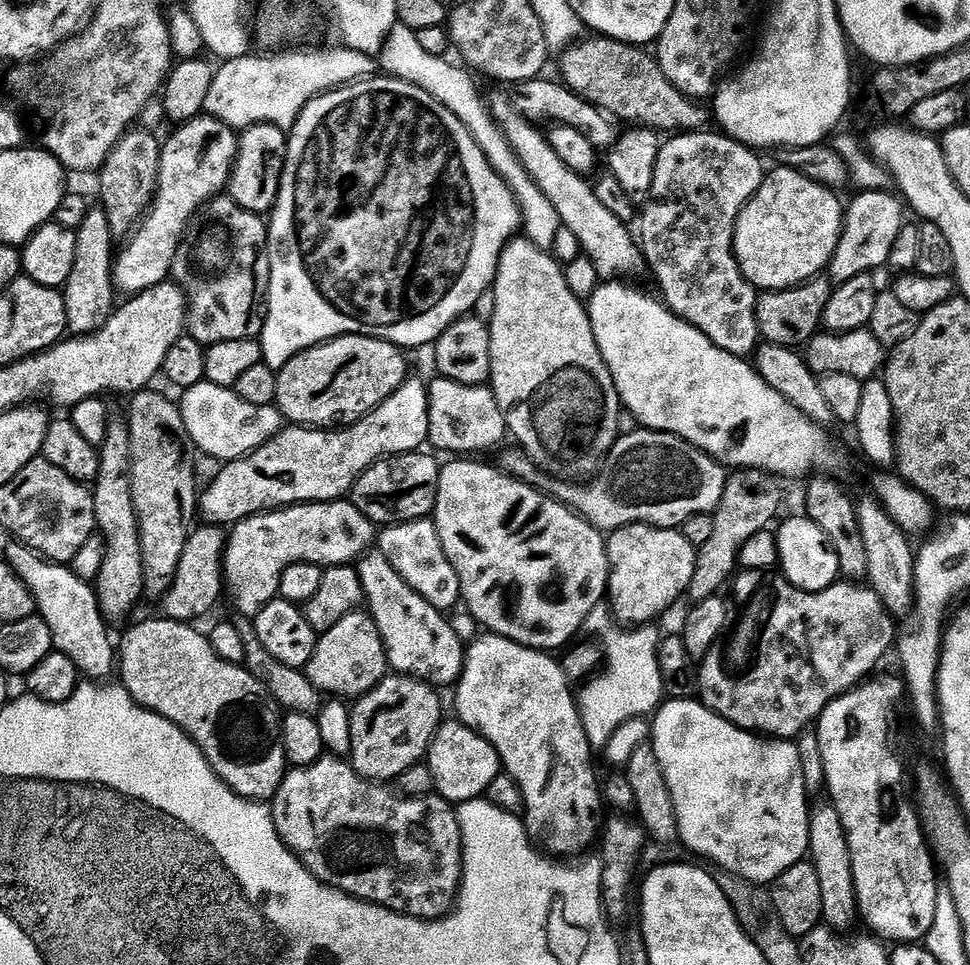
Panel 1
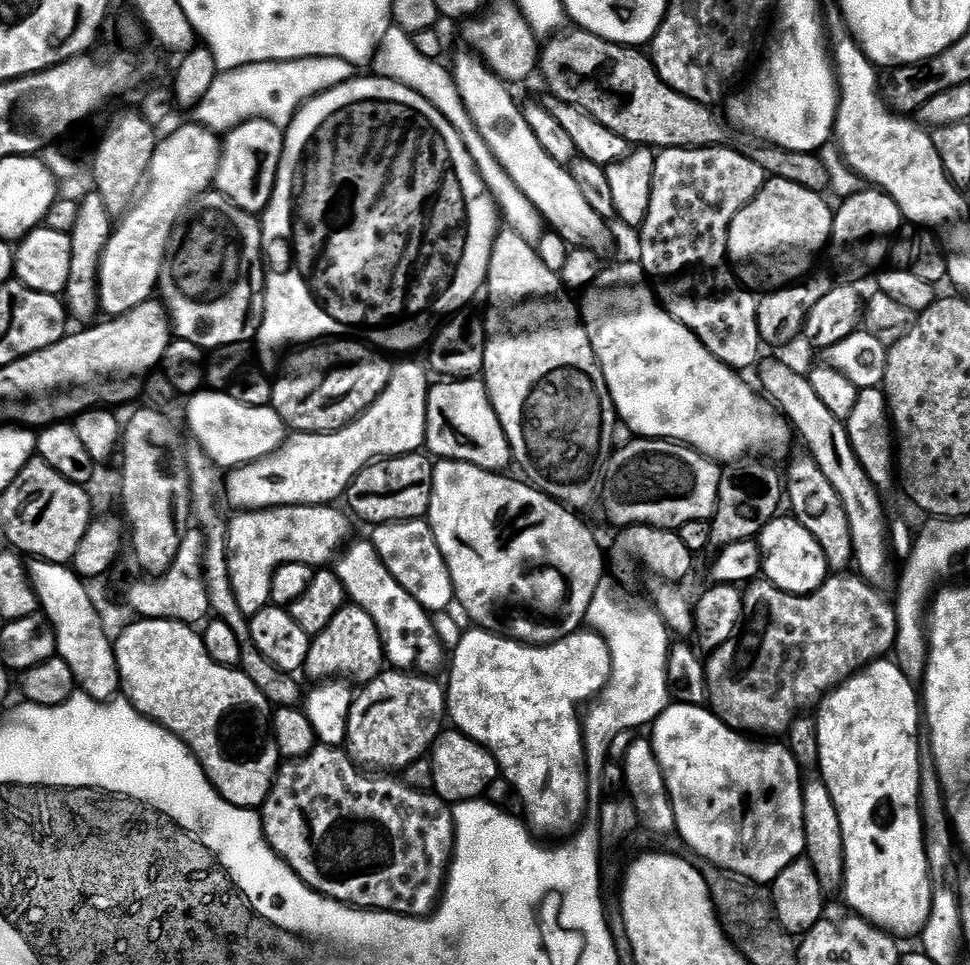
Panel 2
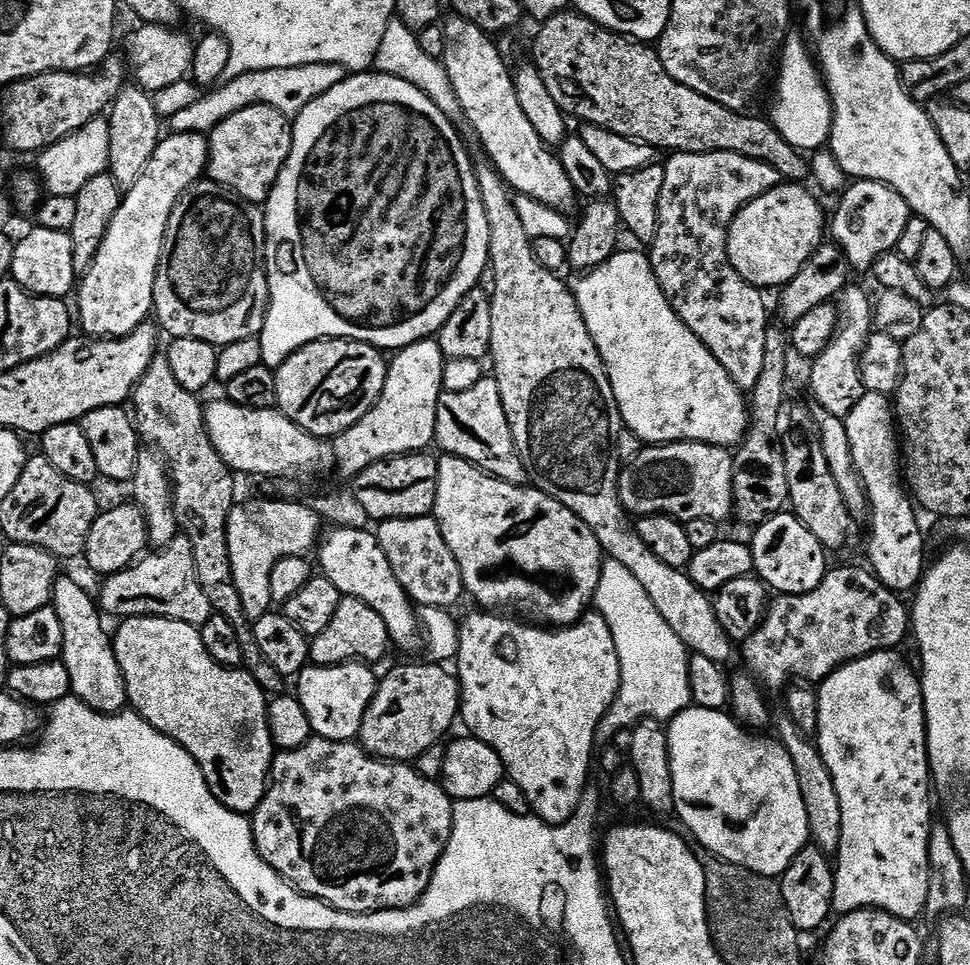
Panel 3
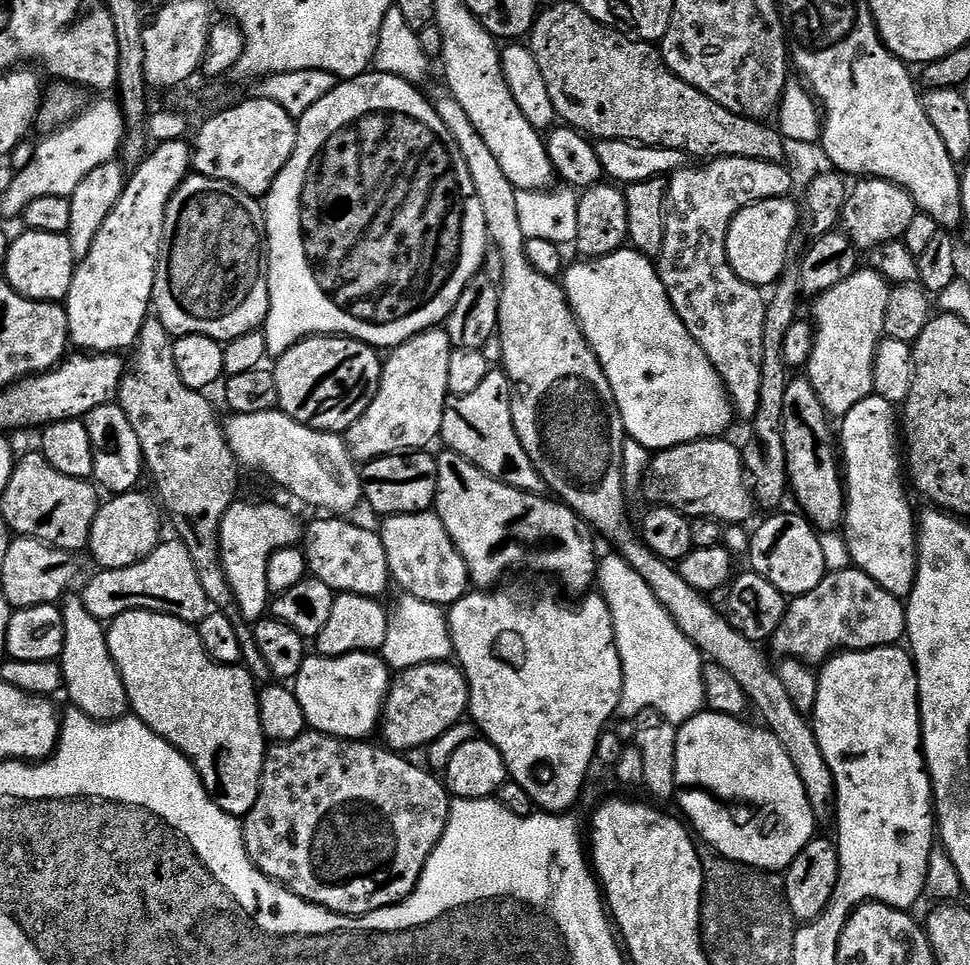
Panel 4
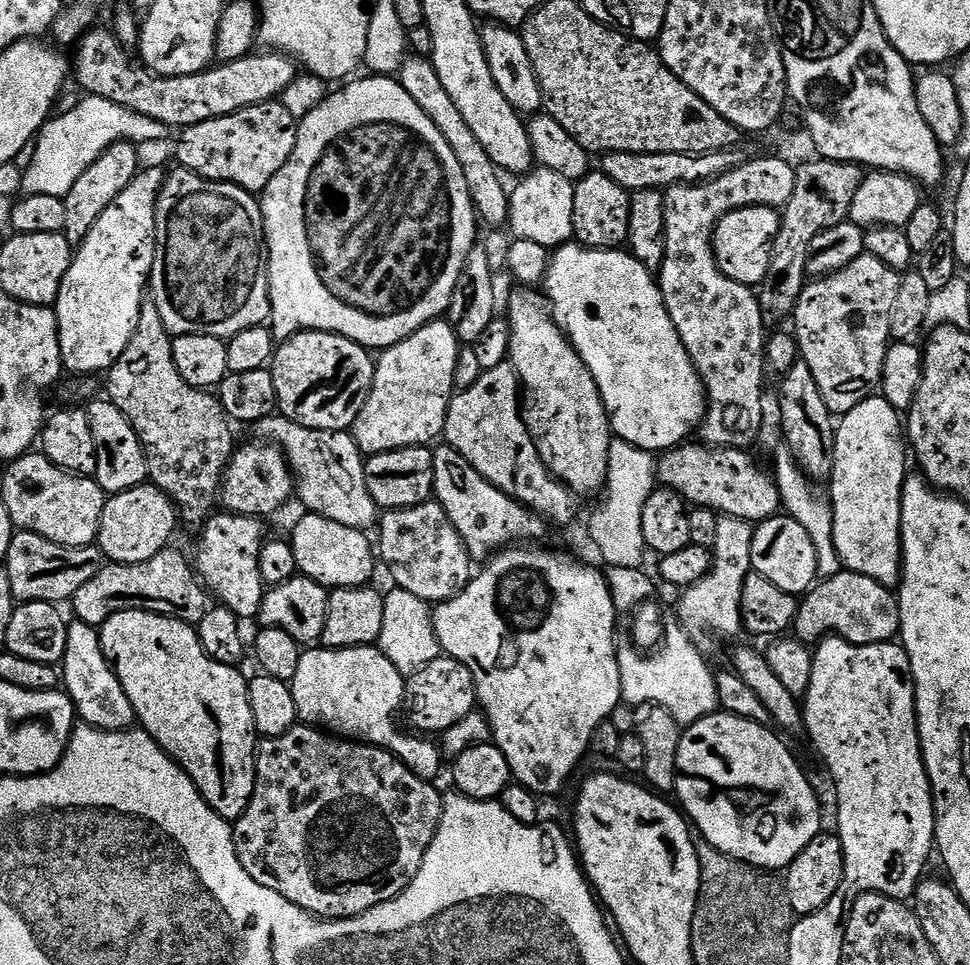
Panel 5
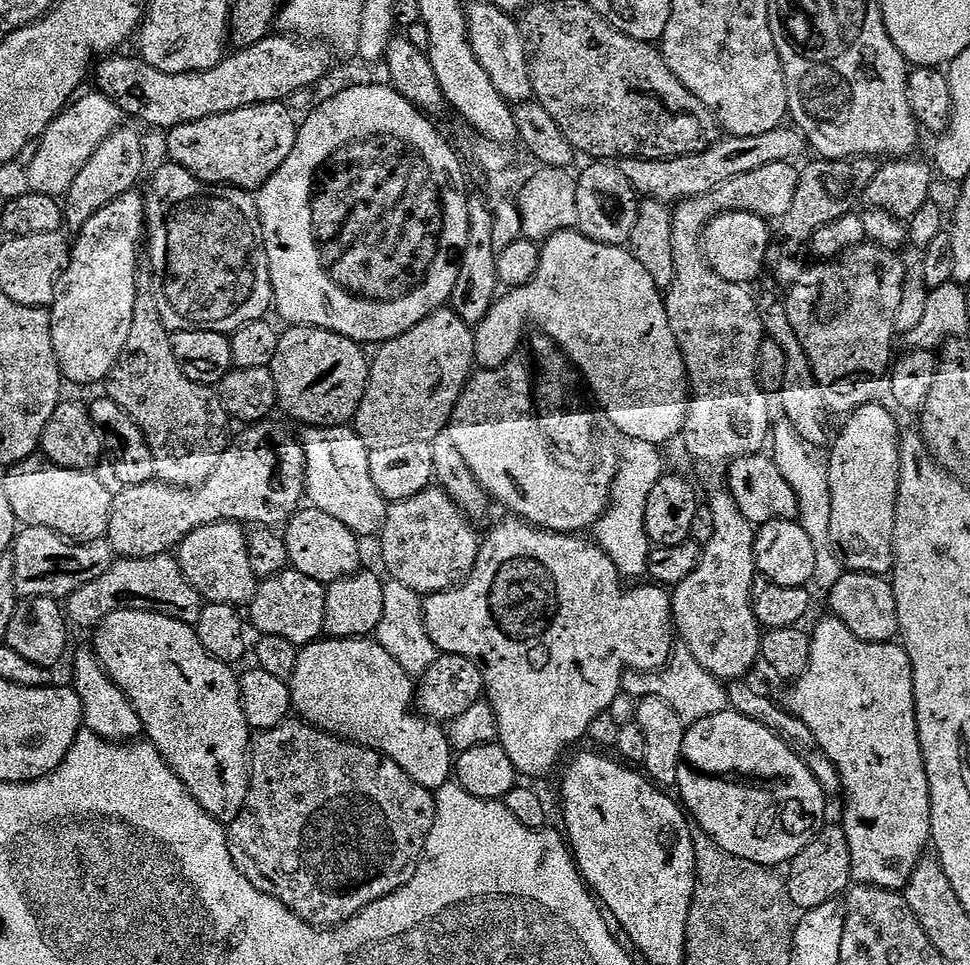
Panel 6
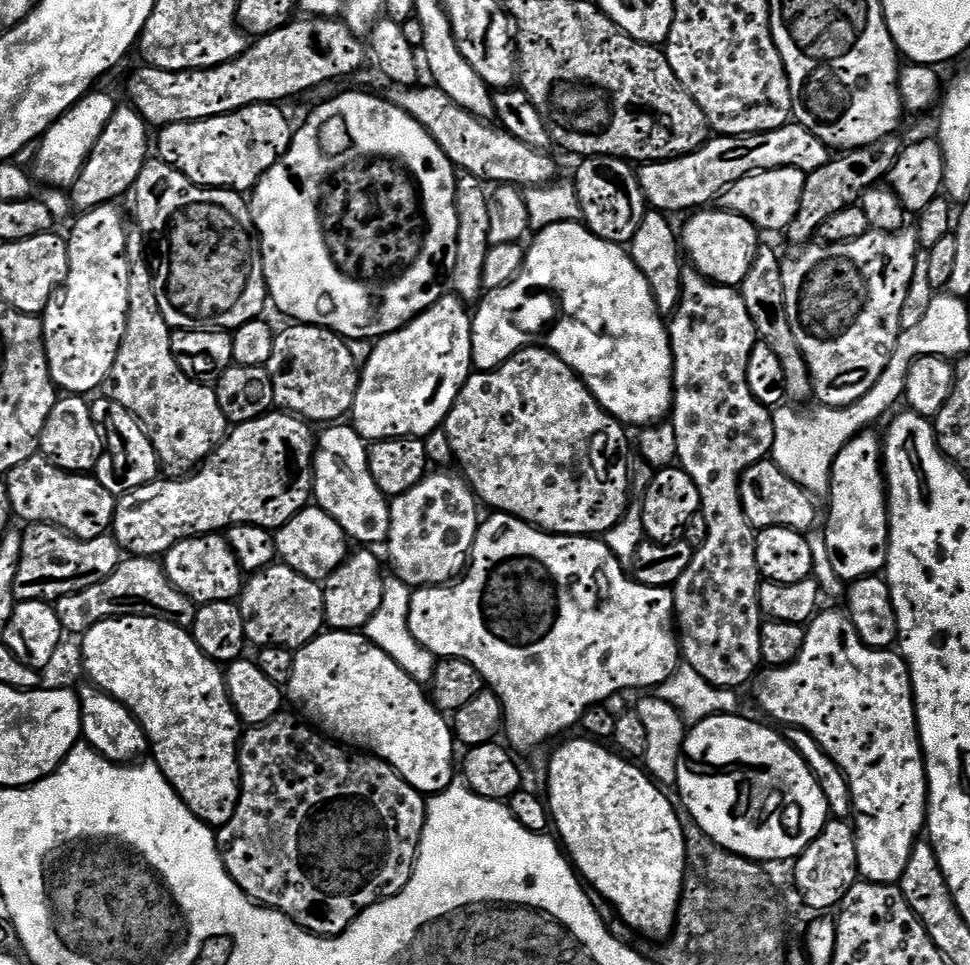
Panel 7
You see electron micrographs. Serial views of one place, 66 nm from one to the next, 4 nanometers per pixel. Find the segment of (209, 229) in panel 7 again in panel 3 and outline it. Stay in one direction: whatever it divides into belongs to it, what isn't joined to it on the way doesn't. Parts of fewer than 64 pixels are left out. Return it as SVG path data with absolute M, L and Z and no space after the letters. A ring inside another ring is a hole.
M201 178L177 200L164 242L166 255L156 271L152 291L159 327L178 340L194 338L217 346L259 337L268 317L261 205L227 191L211 178Z

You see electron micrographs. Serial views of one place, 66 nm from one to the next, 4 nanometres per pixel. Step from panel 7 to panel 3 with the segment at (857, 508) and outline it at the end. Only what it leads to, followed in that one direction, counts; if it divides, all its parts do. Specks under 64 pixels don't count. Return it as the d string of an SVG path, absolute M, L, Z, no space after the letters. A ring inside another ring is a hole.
M865 391L854 410L850 410L844 424L846 434L849 435L854 466L868 496L870 519L866 524L867 567L891 592L915 593L926 571L924 532L920 529L919 518L916 517L917 505L906 491L906 484L902 479L902 448L898 443L898 425L893 401L877 392Z

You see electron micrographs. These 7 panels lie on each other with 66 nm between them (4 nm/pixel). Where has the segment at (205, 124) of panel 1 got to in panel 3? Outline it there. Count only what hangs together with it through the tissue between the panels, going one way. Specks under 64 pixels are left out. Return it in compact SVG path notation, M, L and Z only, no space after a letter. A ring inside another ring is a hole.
M172 132L165 135L161 139L160 145L154 150L154 154L150 158L150 162L146 162L146 170L142 170L142 174L138 178L138 182L134 182L134 186L127 189L123 193L118 210L114 214L114 218L110 222L110 226L106 230L106 234L102 238L102 242L98 246L98 254L92 259L92 266L87 272L83 273L78 280L78 293L76 304L80 307L80 316L78 312L78 324L84 327L83 335L88 338L119 338L121 336L129 336L139 324L145 323L149 319L150 313L153 311L152 291L154 290L154 282L156 281L156 271L161 260L166 255L166 245L164 242L164 231L170 222L170 214L174 210L177 200L191 184L195 184L197 180L205 175L208 166L208 136L198 132Z

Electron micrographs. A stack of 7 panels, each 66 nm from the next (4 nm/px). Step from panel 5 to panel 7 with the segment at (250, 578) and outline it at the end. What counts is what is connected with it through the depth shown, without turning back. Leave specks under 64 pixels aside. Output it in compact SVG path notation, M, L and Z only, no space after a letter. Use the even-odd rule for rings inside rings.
M224 534L186 538L164 553L162 563L170 582L197 606L210 602L235 601L246 583L245 573Z

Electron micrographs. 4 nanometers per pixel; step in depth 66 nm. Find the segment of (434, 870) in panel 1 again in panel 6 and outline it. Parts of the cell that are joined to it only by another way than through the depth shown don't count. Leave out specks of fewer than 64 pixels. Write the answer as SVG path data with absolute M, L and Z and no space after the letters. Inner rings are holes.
M289 718L265 732L256 732L250 740L250 775L248 777L248 797L242 810L227 825L228 849L234 866L250 886L262 894L282 902L300 920L305 920L313 928L331 930L338 924L347 924L363 908L394 894L414 878L424 859L424 847L430 838L430 830L436 821L436 798L431 791L423 788L406 774L406 771L390 757L374 749L365 748L349 739L341 739L328 732L312 727L300 718Z

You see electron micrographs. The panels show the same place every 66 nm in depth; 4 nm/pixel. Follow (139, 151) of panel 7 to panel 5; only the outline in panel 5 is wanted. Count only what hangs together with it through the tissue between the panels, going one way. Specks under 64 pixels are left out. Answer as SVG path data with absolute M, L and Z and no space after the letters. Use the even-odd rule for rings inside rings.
M131 142L112 144L94 162L94 166L90 166L90 170L86 170L86 174L82 174L82 178L78 178L74 186L70 186L70 194L63 197L66 206L66 226L62 233L69 244L79 246L86 234L90 234L94 222L98 222L102 210L106 210L106 206L110 206L110 202L114 202L114 198L118 198L118 194L126 190L126 186L130 186L141 167L140 156L136 152L139 152L137 145Z

